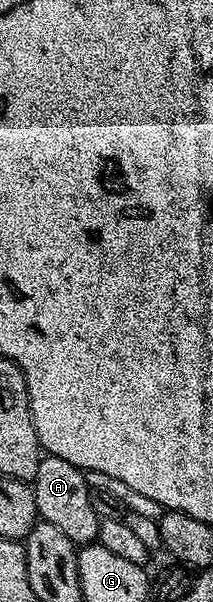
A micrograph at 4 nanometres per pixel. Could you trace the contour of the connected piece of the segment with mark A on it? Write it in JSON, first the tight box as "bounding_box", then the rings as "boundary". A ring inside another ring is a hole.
{"bounding_box":[31,454,101,545],"boundary":[[[46,454],[31,486],[40,522],[55,525],[75,545],[89,545],[96,540],[101,518],[93,508],[93,496],[85,480],[85,472],[71,465],[71,461],[63,461],[63,457]]]}

